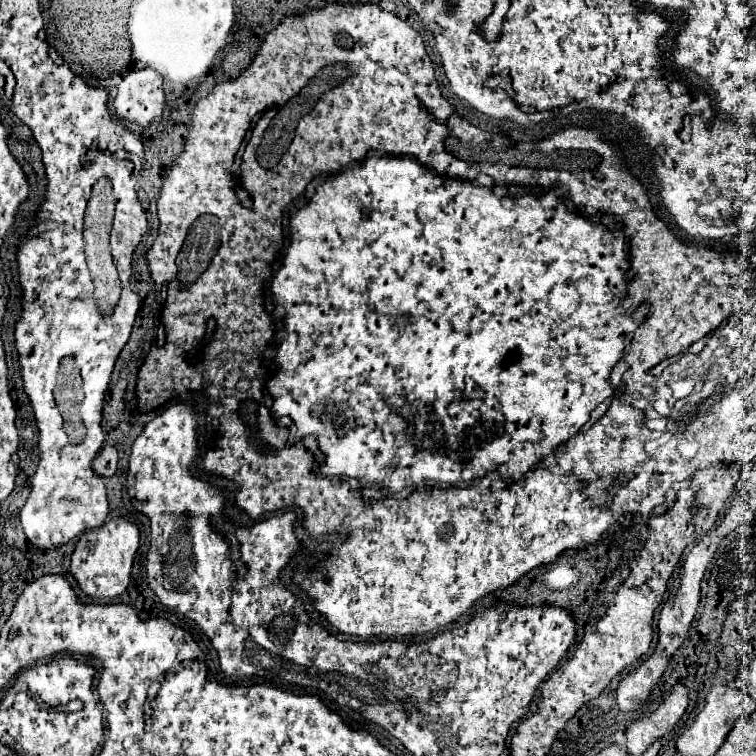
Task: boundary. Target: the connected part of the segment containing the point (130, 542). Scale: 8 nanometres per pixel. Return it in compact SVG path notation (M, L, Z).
M113 517L105 521L99 529L87 531L81 535L73 557L71 557L71 573L77 579L81 591L85 591L93 599L103 597L119 597L129 581L131 581L131 569L135 561L135 553L139 549L139 529L125 517Z

